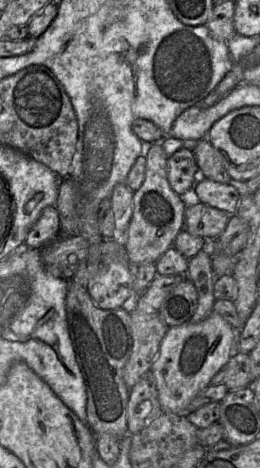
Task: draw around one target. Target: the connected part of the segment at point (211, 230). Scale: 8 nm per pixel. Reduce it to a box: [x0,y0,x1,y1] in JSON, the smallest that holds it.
[184,203,230,238]

